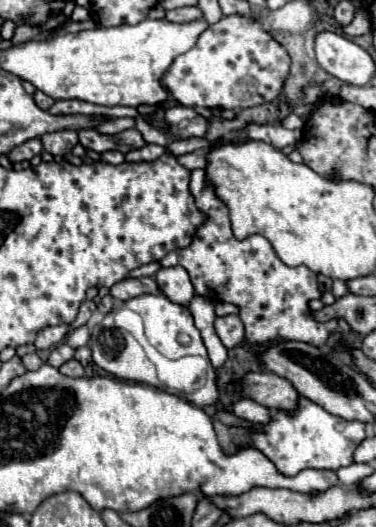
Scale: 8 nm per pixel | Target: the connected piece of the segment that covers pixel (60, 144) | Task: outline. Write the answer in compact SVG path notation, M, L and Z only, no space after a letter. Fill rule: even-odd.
M57 131L41 137L43 149L51 155L65 155L77 145L77 131Z

